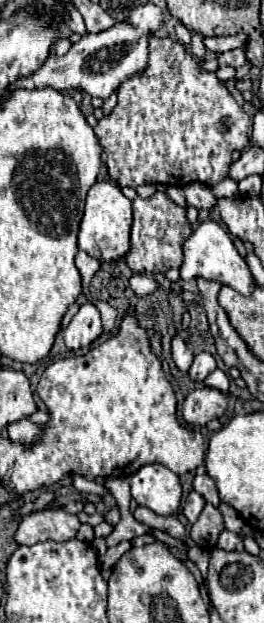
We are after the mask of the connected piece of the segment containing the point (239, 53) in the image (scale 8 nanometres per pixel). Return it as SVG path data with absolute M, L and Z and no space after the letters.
M240 47L240 49L232 49L230 53L220 53L218 55L218 65L220 67L224 67L224 65L230 65L230 67L234 67L234 69L238 69L238 67L242 67L244 63L246 63L246 55L244 55L246 51Z

